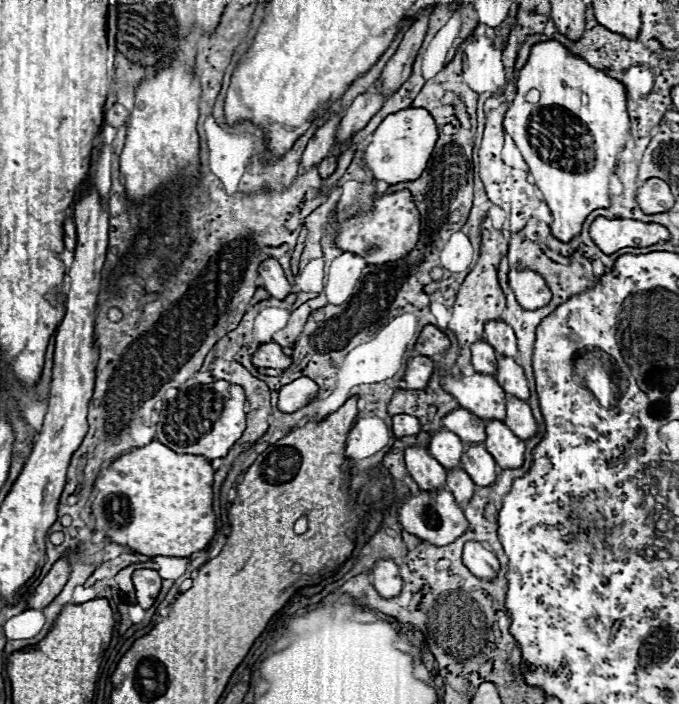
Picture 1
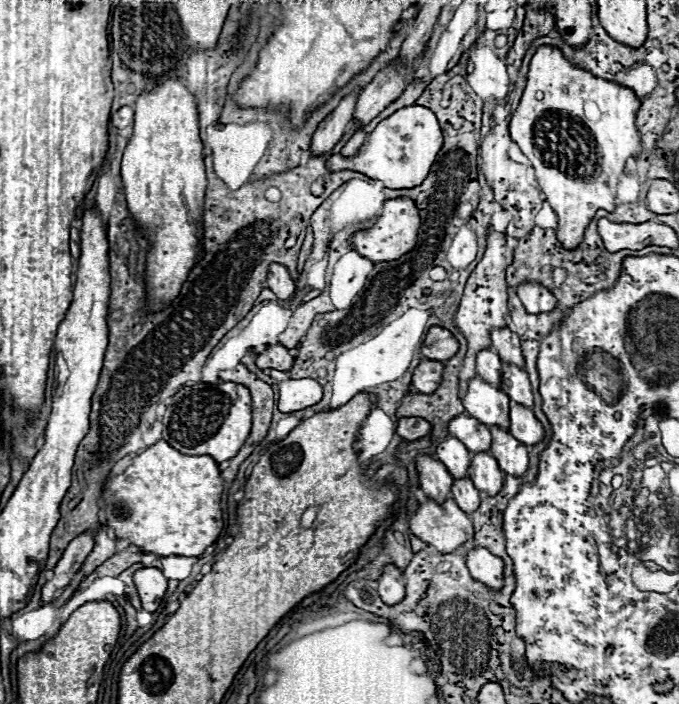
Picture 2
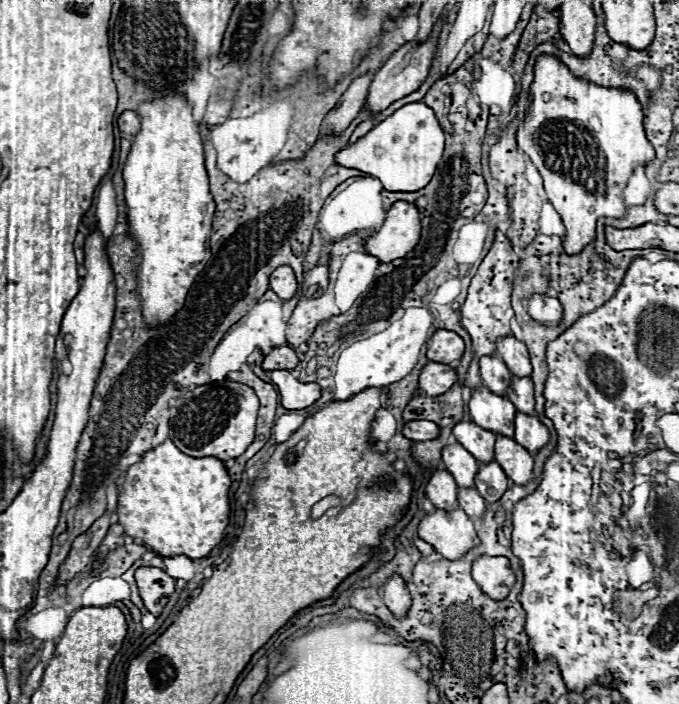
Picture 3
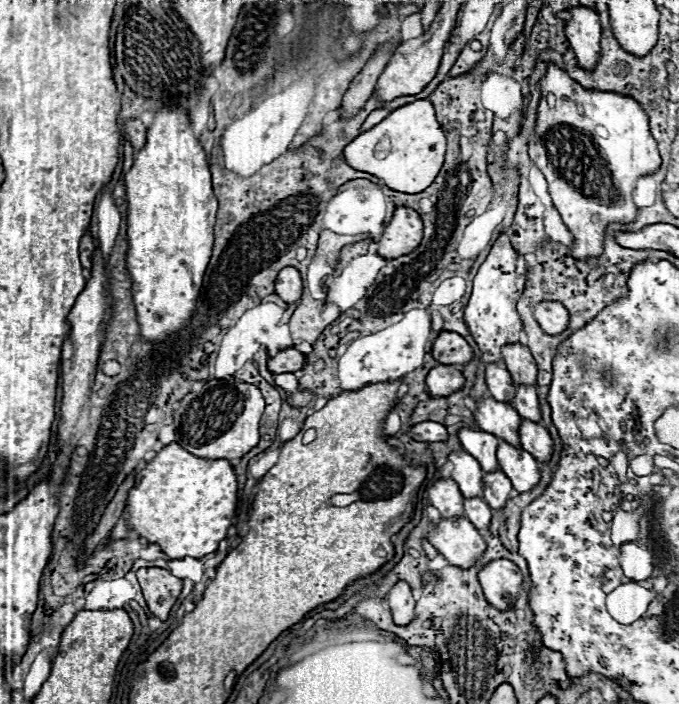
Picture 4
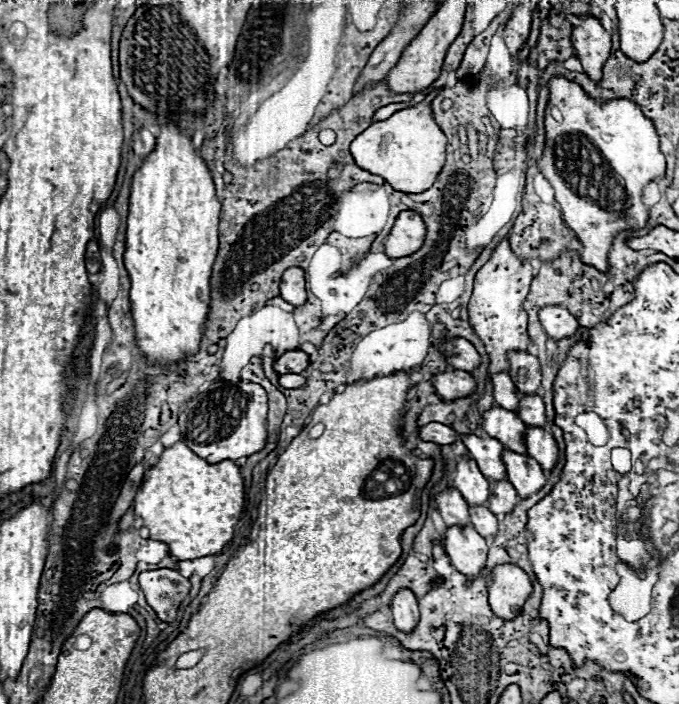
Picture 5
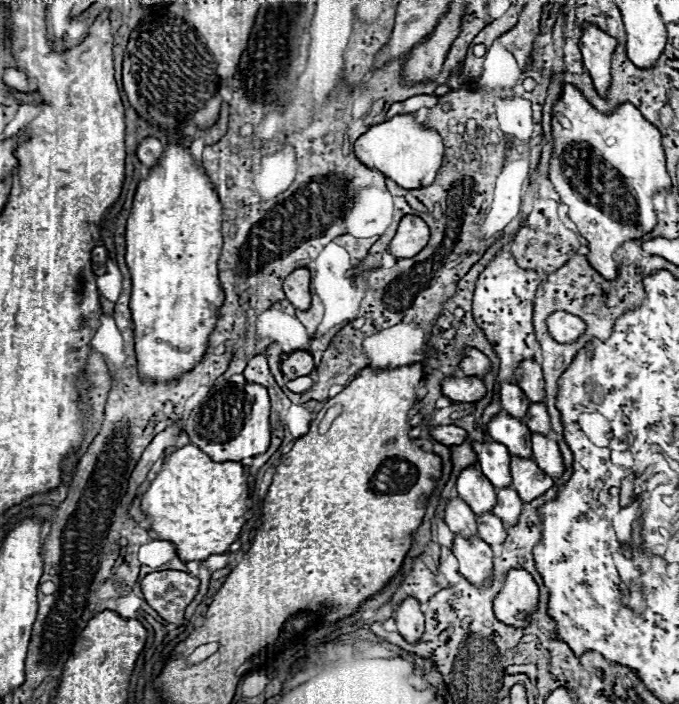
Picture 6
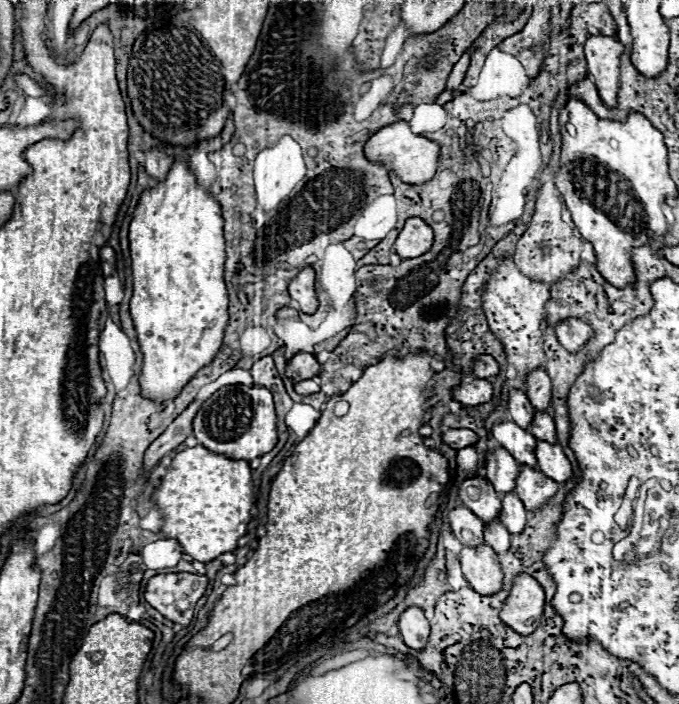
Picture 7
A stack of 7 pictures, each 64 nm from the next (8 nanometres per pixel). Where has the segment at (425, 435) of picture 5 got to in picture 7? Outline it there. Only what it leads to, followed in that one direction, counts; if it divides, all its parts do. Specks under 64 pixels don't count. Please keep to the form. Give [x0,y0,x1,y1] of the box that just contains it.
[442,428,478,450]

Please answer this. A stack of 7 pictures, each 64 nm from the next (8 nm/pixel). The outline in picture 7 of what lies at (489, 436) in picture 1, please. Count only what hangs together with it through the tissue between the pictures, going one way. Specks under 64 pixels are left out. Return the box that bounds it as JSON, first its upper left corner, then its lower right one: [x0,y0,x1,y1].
[516,464,558,510]

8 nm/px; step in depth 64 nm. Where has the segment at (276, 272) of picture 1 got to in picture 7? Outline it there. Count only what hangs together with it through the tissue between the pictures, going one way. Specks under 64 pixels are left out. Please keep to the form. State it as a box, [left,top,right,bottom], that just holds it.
[288,266,318,314]

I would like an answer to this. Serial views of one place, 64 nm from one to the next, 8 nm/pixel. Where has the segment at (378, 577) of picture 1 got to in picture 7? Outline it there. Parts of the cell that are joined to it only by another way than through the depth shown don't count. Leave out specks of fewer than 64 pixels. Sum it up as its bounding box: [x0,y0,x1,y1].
[398,606,430,650]

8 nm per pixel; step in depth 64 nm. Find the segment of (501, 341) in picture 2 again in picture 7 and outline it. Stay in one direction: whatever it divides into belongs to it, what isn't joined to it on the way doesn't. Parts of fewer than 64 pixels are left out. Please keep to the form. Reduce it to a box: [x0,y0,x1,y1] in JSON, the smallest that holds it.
[526,368,550,410]

